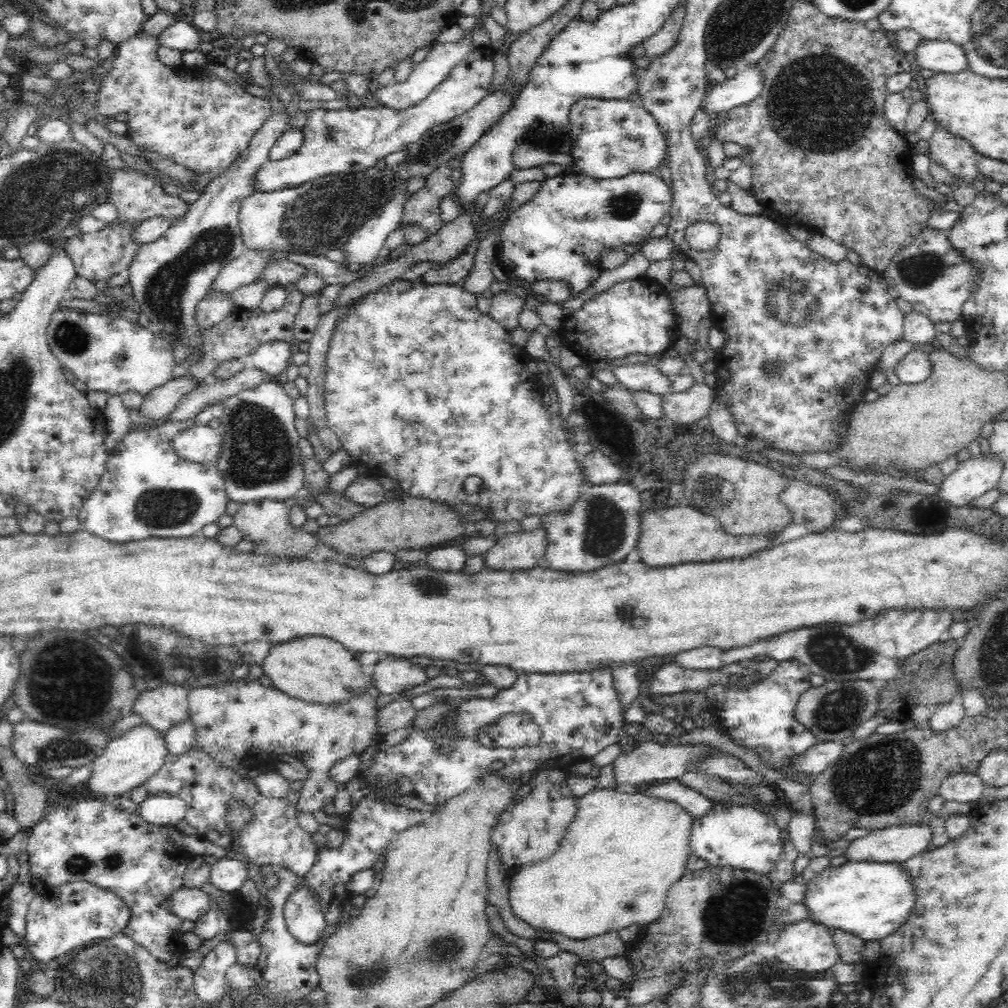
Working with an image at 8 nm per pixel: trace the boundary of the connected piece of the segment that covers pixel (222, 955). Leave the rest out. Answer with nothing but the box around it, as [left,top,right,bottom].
[193,939,237,1002]

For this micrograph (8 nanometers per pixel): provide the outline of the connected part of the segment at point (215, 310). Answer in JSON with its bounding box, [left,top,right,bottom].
[195,293,234,330]

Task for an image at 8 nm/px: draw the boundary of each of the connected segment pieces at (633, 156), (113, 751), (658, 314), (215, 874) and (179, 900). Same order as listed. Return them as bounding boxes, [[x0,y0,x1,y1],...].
[[569,98,667,180],[87,724,167,799],[560,276,680,364],[209,856,248,893],[171,887,211,921]]

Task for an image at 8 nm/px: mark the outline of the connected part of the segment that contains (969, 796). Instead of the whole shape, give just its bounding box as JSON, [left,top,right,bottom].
[939,773,986,804]

